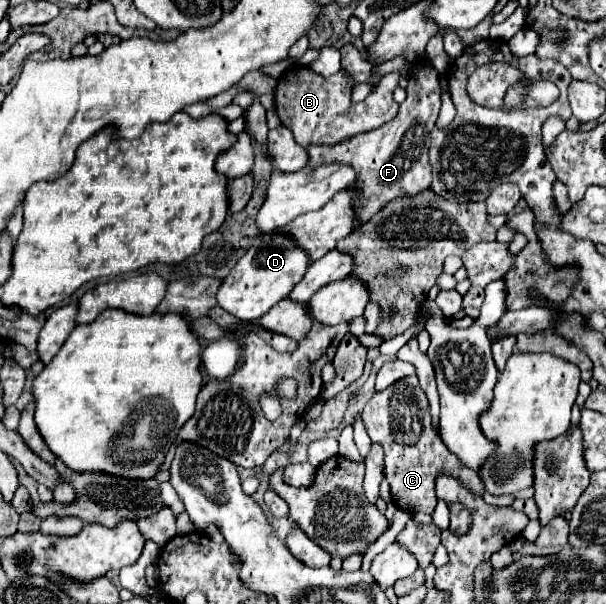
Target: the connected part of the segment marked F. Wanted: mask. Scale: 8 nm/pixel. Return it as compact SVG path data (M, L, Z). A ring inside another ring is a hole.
M419 57L409 69L407 99L399 105L397 115L379 129L347 137L335 145L309 145L307 147L307 167L343 163L355 169L353 187L359 197L355 201L355 229L367 223L379 209L397 197L411 197L425 191L431 185L431 167L429 167L429 133L437 121L441 107L441 89L439 75L435 67Z

